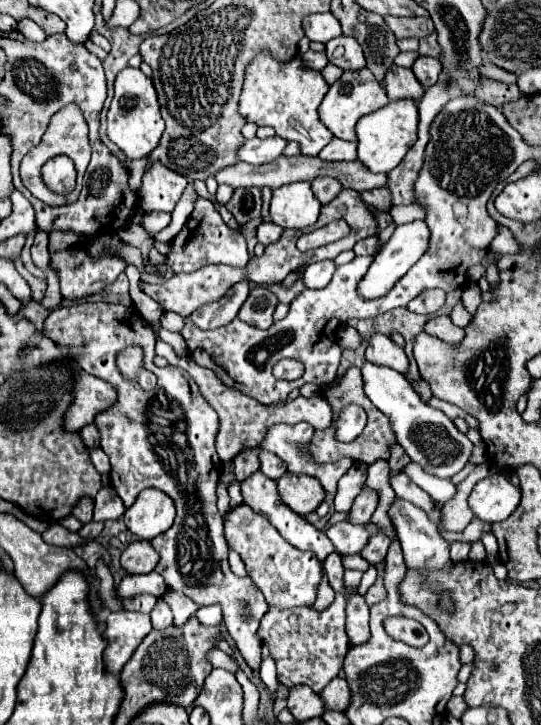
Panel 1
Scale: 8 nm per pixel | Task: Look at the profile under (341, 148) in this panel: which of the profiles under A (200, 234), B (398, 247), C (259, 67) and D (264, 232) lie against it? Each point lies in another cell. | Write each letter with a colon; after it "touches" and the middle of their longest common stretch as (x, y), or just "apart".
A: apart
B: apart
C: touches (325, 145)
D: apart

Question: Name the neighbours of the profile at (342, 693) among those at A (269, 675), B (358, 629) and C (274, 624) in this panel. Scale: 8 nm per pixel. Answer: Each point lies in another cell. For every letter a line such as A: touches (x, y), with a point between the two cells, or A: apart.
A: apart
B: apart
C: touches (328, 683)

